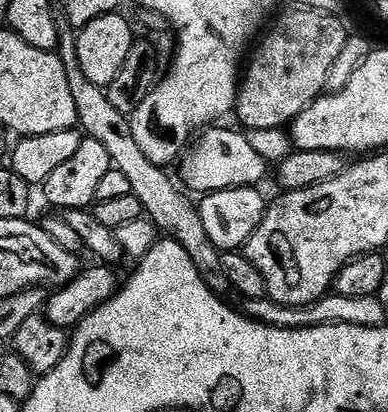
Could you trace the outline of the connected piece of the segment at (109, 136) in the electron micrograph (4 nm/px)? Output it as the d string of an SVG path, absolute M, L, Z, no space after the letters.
M67 24L58 25L58 36L60 37L58 53L66 70L66 80L70 80L70 96L74 96L74 108L79 129L87 137L98 140L98 144L105 146L113 167L122 171L126 175L126 180L130 180L132 195L140 201L145 215L157 231L163 232L178 244L182 244L182 248L186 248L186 252L190 252L190 260L194 260L194 268L198 268L202 280L215 294L227 295L230 287L222 268L220 259L222 252L214 244L210 244L210 236L206 236L206 227L202 224L199 205L187 198L189 195L181 189L178 182L178 187L176 187L175 180L168 175L169 171L165 167L155 166L150 164L150 160L146 160L142 148L138 148L132 135L129 115L118 112L108 103L105 87L90 84L90 80L86 80L86 76L82 76L82 68L78 64L76 55L76 34L73 27Z

